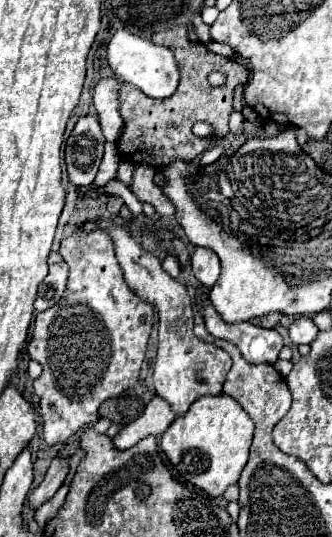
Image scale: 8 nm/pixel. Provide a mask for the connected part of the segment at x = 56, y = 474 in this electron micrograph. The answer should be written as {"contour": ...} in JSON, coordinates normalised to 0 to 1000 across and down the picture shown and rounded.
{"contour":[[[163,853],[133,894],[120,898],[120,905],[108,912],[96,912],[96,920],[84,924],[84,946],[90,950],[114,950],[145,927],[163,924],[163,916],[181,909],[181,901],[193,898],[205,883],[205,868],[199,868],[199,857],[175,857]]]}

